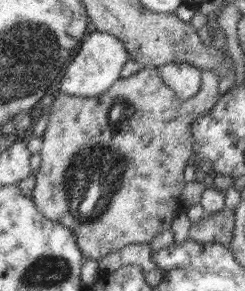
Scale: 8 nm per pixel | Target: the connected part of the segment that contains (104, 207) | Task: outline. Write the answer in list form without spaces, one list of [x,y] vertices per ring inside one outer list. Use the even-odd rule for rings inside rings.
[[[141,68],[137,74],[117,80],[99,96],[61,93],[51,104],[47,128],[42,137],[41,161],[35,174],[32,201],[43,216],[71,229],[86,260],[99,260],[128,244],[158,244],[167,239],[172,220],[180,214],[180,194],[187,186],[183,171],[193,158],[190,124],[197,116],[210,111],[220,97],[220,80],[217,80],[215,72],[203,70],[201,79],[197,94],[181,100],[160,78],[159,70]],[[115,158],[115,166],[121,166],[123,172],[113,178]]]

